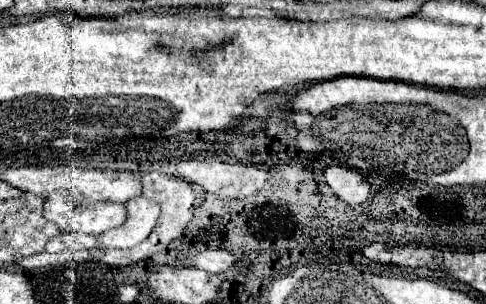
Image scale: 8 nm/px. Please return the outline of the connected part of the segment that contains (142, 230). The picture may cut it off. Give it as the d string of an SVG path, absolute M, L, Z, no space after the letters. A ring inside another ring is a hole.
M147 197L131 199L131 203L127 203L127 221L117 229L111 229L99 235L101 247L129 249L141 243L153 231L159 219L159 213L161 213L161 207L157 201Z

